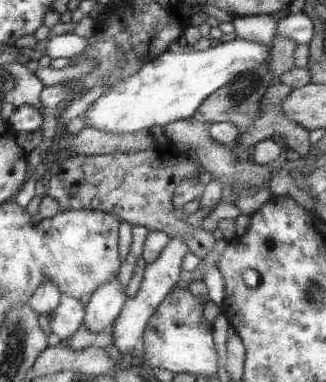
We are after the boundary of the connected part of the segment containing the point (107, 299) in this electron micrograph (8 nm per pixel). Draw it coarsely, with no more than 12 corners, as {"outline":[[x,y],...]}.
{"outline":[[114,279],[89,295],[82,319],[100,335],[113,324],[127,298]]}

